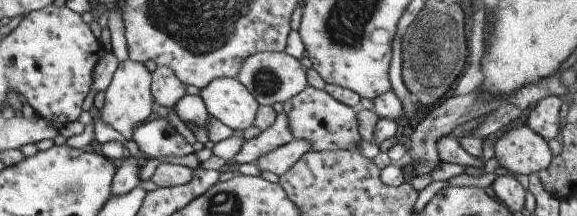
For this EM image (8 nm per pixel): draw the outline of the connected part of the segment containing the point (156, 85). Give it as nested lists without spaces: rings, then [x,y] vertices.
[[[160,66],[151,73],[151,90],[154,101],[168,108],[174,107],[186,95],[185,85],[168,66]]]

